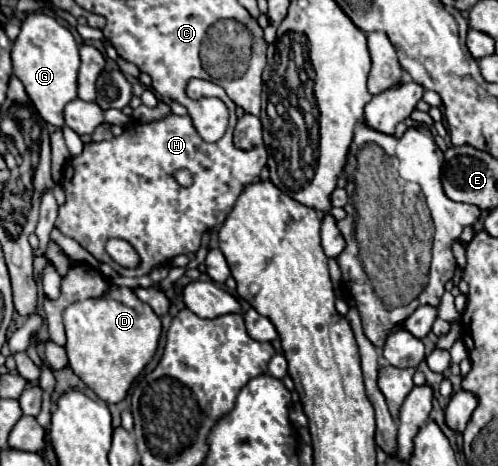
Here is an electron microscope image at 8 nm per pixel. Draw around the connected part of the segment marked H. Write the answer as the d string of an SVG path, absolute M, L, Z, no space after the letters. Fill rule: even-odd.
M192 78L188 82L188 86L186 86L186 92L188 92L190 98L216 96L216 98L220 98L228 106L228 110L230 110L230 126L228 126L228 130L226 130L222 140L218 140L214 144L202 142L202 138L192 128L190 116L168 114L168 116L164 116L160 120L154 120L154 122L138 122L138 120L134 120L130 126L124 128L124 134L118 136L118 138L112 138L112 142L100 142L100 144L92 144L90 142L90 144L86 144L84 152L80 156L72 158L66 164L66 168L64 168L62 186L66 190L66 204L60 206L60 212L58 212L58 218L56 218L56 228L62 234L74 238L96 260L106 262L112 268L114 268L114 260L106 254L104 244L110 238L124 238L124 240L128 240L138 250L142 262L134 270L114 268L122 276L136 276L136 278L140 278L140 276L150 274L150 270L154 266L168 264L178 254L198 252L198 248L202 246L202 236L206 232L210 232L214 226L220 226L226 220L226 216L228 216L230 208L234 206L236 198L240 196L244 184L250 184L252 180L256 180L260 176L260 170L266 166L268 154L266 154L264 144L254 146L250 150L240 150L240 148L234 146L232 132L234 132L234 126L236 126L236 112L234 112L236 104L228 98L224 88L220 88L218 84L208 82L208 80ZM176 168L178 170L186 168L192 174L192 180L194 180L192 186L182 188L172 178Z

